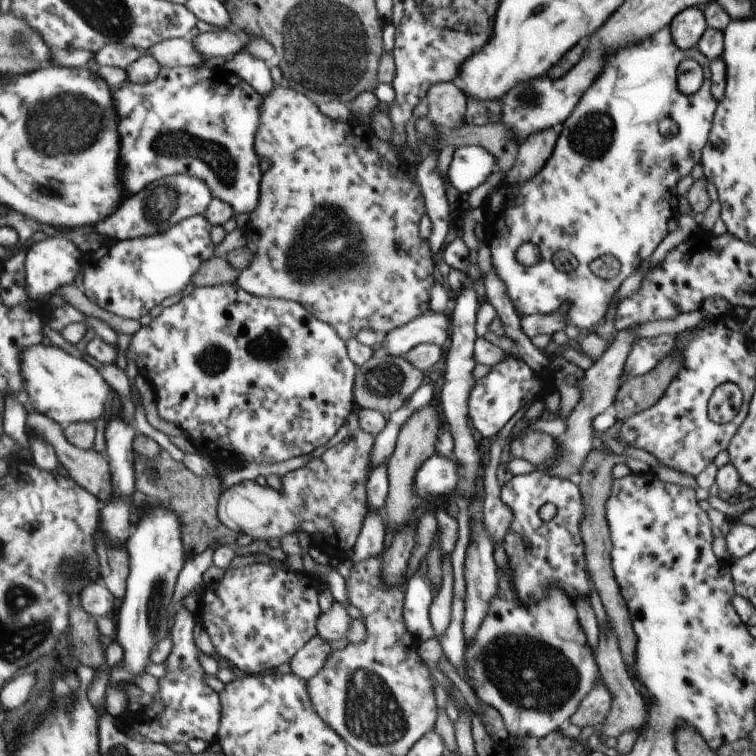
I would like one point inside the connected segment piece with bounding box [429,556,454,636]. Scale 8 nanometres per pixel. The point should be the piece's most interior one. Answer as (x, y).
(439, 611)

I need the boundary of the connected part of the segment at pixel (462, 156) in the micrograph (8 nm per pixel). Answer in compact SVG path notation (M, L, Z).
M478 145L458 147L447 172L450 191L470 193L496 170L496 159Z

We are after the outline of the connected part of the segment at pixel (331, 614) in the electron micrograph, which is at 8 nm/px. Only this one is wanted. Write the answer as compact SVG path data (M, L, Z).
M334 600L332 607L318 616L316 635L329 643L340 641L346 637L351 622L352 618L346 612L344 605Z

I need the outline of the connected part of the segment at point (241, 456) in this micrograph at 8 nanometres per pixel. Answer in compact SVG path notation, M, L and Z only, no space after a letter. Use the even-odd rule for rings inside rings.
M236 282L213 287L195 287L191 294L183 296L177 304L163 308L161 314L153 318L150 324L135 332L126 354L127 357L136 360L140 374L149 380L153 387L160 418L181 428L200 454L212 454L216 450L223 457L236 457L236 462L244 467L252 463L272 465L291 458L308 456L313 450L326 445L342 425L348 423L350 415L357 411L353 386L358 366L350 360L346 342L338 336L334 327L312 316L307 308L297 302L274 297L257 297L240 288Z

